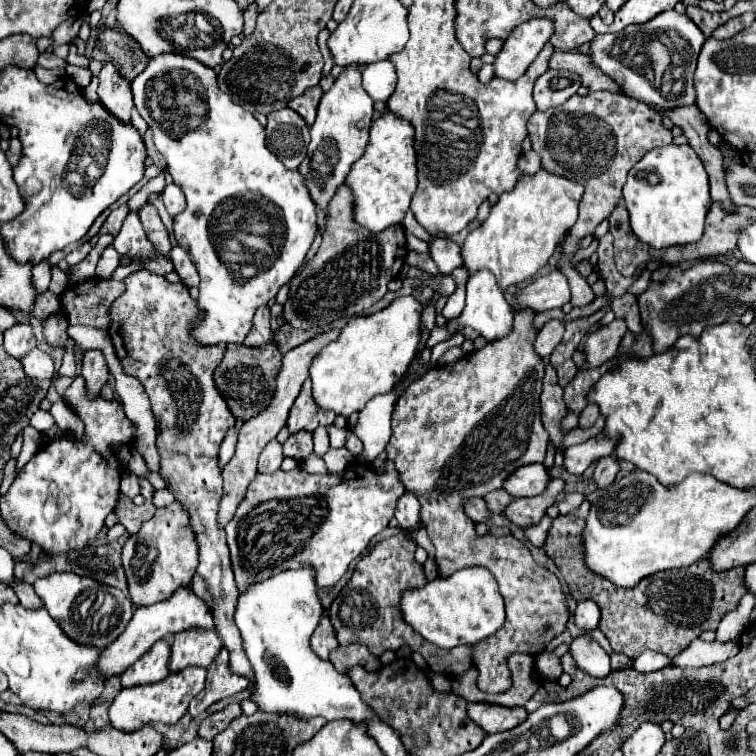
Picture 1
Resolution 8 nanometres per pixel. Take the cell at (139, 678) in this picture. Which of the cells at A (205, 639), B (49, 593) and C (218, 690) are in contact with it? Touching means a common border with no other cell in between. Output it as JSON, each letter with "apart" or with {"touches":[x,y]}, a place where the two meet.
{"A":{"touches":[170,656]},"B":"apart","C":"apart"}

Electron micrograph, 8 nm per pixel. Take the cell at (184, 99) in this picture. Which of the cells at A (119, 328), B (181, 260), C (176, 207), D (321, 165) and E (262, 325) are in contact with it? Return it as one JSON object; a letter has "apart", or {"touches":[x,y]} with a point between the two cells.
{"A":{"touches":[194,325]},"B":{"touches":[192,262]},"C":{"touches":[184,196]},"D":{"touches":[306,187]},"E":{"touches":[252,321]}}

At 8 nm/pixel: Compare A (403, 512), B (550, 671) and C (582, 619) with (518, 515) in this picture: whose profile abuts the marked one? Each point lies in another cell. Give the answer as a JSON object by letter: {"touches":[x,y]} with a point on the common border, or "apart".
{"A":"apart","B":"apart","C":"apart"}

